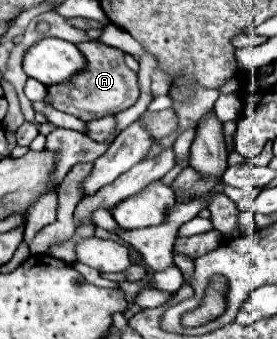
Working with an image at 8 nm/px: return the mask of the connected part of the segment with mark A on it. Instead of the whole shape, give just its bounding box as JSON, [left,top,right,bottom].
[48,40,138,122]

